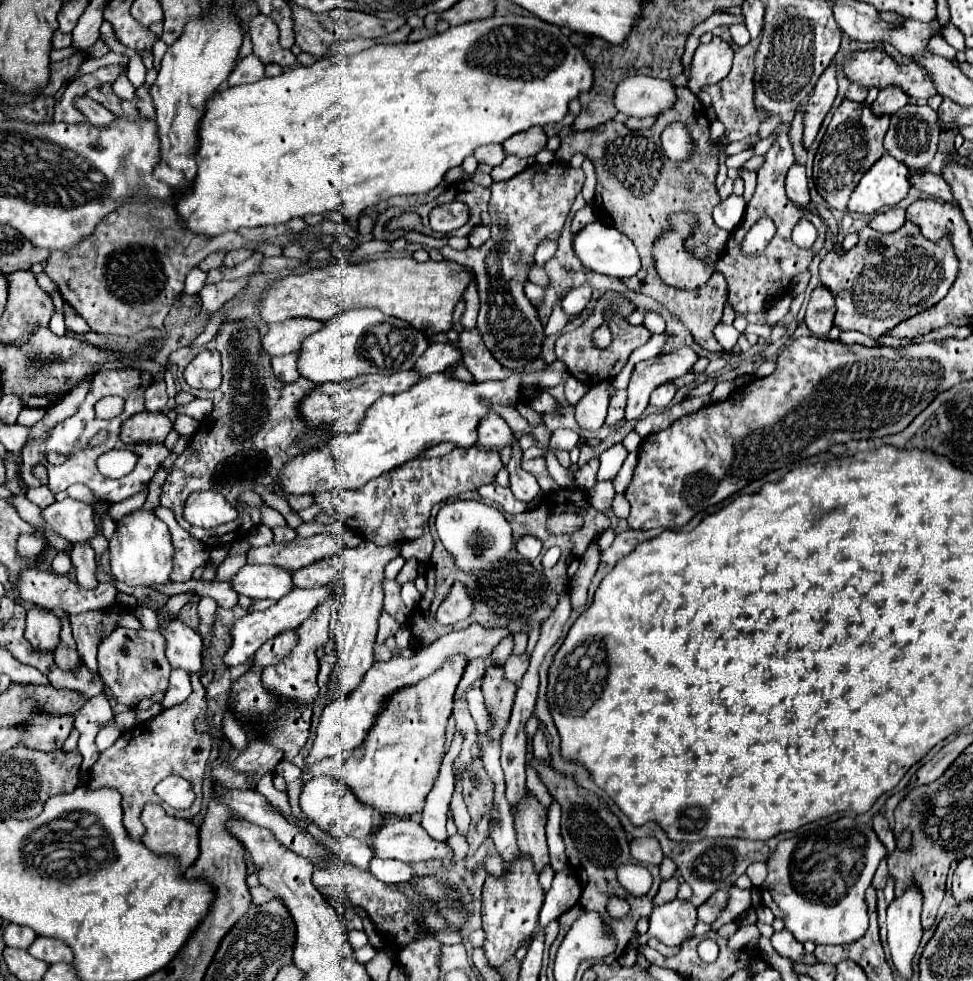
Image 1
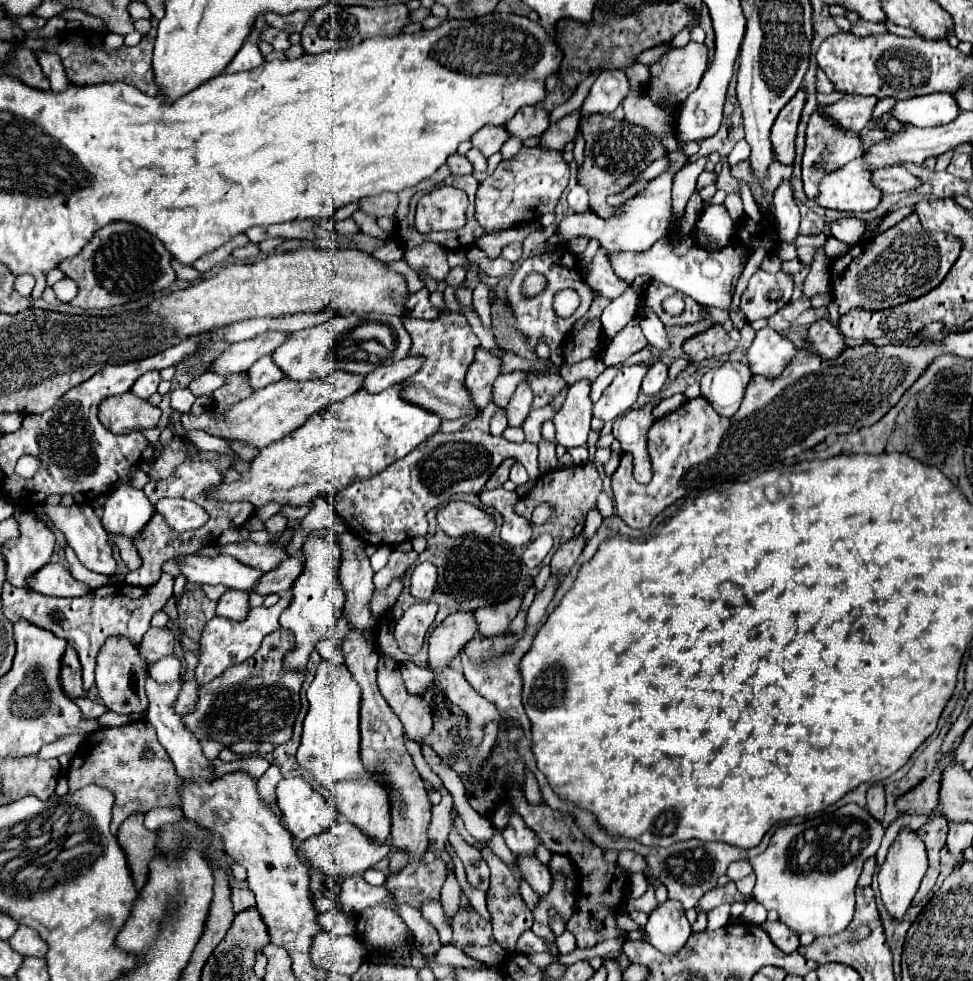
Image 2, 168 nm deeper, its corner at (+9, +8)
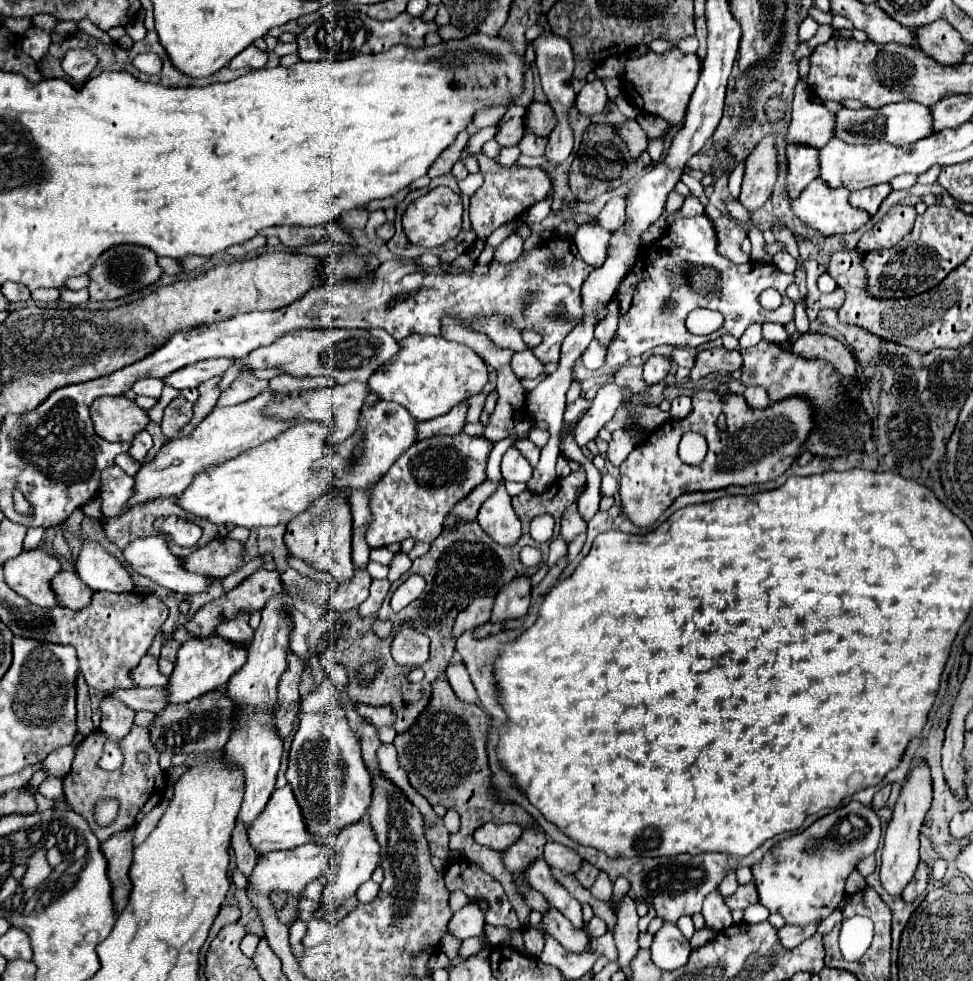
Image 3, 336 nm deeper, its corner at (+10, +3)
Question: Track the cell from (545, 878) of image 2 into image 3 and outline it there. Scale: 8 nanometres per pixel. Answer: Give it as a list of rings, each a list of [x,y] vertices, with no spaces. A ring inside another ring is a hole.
[[[547,903],[547,911],[543,913],[543,929],[549,937],[557,939],[565,949],[581,953],[587,949],[589,937],[585,935],[585,931],[577,931],[569,919],[565,919],[565,915],[561,915],[559,909],[555,909],[551,903]]]

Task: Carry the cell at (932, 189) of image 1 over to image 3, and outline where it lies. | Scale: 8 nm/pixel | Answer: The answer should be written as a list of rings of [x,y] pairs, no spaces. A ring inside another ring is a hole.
[[[883,183],[883,185],[873,185],[873,187],[867,187],[867,189],[859,189],[859,191],[853,191],[849,201],[855,205],[855,207],[861,207],[865,211],[869,211],[869,215],[875,215],[879,205],[883,203],[883,199],[891,193],[891,185],[889,183]]]

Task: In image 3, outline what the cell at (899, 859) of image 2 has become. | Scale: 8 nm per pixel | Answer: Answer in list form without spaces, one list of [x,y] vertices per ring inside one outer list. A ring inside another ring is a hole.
[[[921,763],[909,773],[909,779],[903,783],[899,801],[893,809],[893,819],[885,833],[885,845],[883,845],[883,855],[881,855],[881,885],[893,897],[901,895],[903,889],[915,879],[915,871],[921,861],[919,859],[919,829],[923,825],[929,805],[931,805],[931,777],[929,777],[927,765]]]

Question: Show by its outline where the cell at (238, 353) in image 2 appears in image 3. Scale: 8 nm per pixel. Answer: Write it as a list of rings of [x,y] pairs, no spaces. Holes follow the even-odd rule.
[[[217,357],[217,359],[207,359],[201,363],[193,363],[191,367],[183,367],[181,371],[175,371],[173,375],[165,377],[163,381],[179,391],[199,387],[201,383],[213,379],[213,377],[223,377],[227,369],[235,363],[231,357]]]

